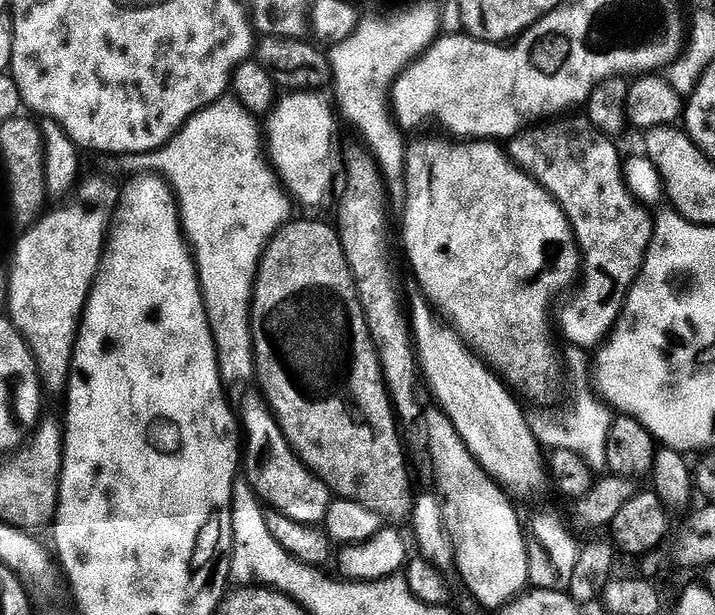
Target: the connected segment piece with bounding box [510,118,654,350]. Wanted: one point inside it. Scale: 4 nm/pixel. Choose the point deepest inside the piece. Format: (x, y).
(573, 161)

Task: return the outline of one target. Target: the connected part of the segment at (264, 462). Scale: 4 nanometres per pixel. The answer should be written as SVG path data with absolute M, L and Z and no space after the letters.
M252 412L248 416L248 444L246 440L248 482L271 511L280 512L299 524L323 525L334 501L332 493L328 491L328 487L322 483L320 477L315 476L296 457L284 436L284 431L276 423L275 415L264 412Z

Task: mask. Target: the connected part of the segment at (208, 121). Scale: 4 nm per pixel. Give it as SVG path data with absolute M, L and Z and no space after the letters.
M221 98L210 107L194 113L163 148L157 148L150 156L151 171L163 177L174 193L182 231L194 253L208 324L220 324L216 318L224 314L242 316L250 311L260 257L264 255L268 241L290 220L289 197L275 171L266 163L262 151L262 128L256 123L257 117L248 112L239 100Z

